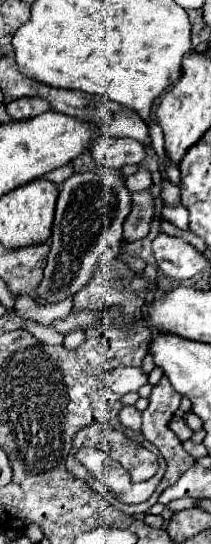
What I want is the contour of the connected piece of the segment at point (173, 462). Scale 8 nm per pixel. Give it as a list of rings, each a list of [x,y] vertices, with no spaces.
[[[165,376],[161,378],[159,386],[155,386],[155,388],[153,388],[153,392],[151,392],[151,396],[149,396],[149,402],[151,402],[151,404],[149,404],[149,408],[143,412],[143,436],[145,436],[145,440],[149,440],[151,444],[155,444],[155,446],[159,448],[159,452],[165,456],[167,472],[165,472],[165,478],[161,480],[161,484],[157,486],[157,490],[153,492],[152,496],[146,502],[129,506],[127,508],[127,513],[129,515],[146,513],[151,506],[158,502],[161,492],[163,492],[163,490],[167,490],[169,486],[173,486],[173,484],[177,482],[177,478],[179,478],[185,470],[189,470],[189,466],[193,466],[193,464],[195,464],[195,458],[183,450],[183,444],[179,442],[179,438],[169,430],[169,420],[171,420],[171,416],[175,414],[175,410],[179,408],[181,396],[171,388],[171,384],[169,384],[169,380],[167,380]]]

